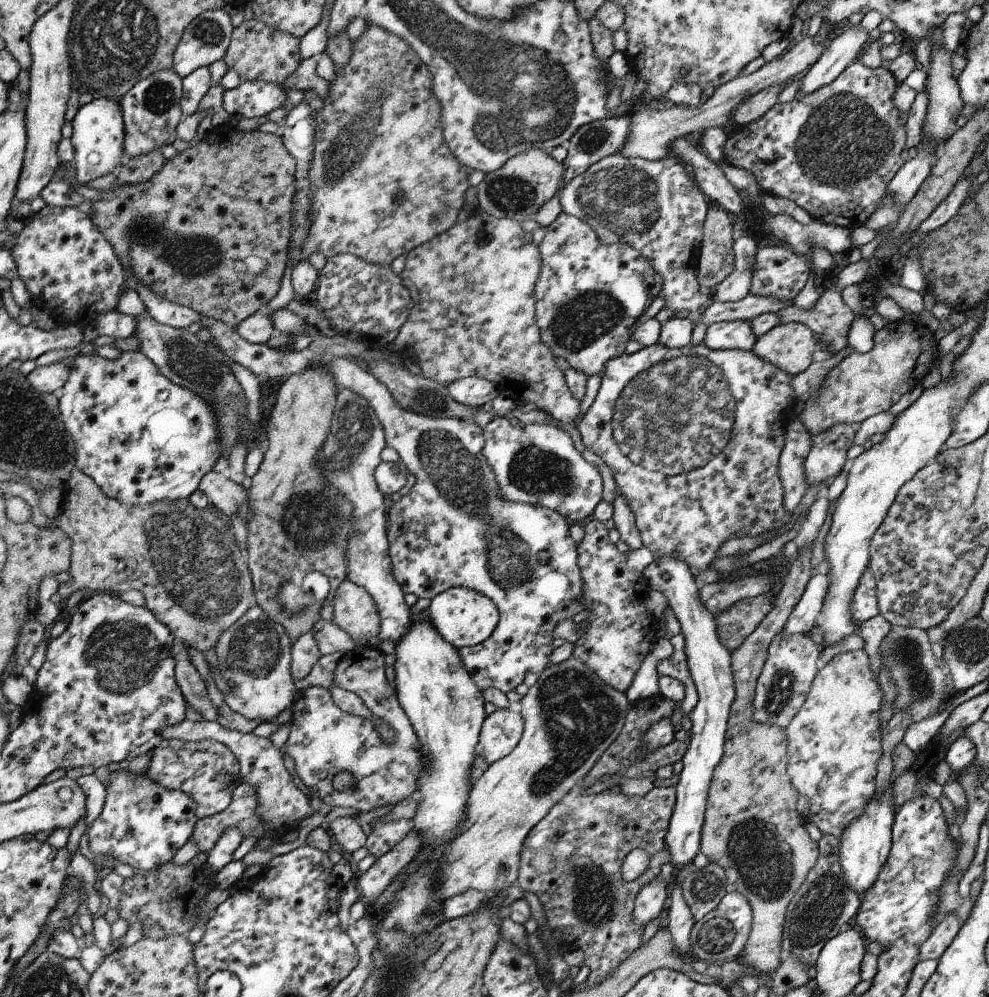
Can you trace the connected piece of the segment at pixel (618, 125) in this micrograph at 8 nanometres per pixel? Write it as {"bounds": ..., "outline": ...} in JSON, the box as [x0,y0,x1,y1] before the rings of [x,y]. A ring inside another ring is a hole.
{"bounds":[563,114,630,184],"outline":[[[630,114],[620,117],[601,119],[582,126],[568,140],[567,156],[563,161],[565,171],[565,184],[590,166],[610,157],[621,150],[630,131]]]}

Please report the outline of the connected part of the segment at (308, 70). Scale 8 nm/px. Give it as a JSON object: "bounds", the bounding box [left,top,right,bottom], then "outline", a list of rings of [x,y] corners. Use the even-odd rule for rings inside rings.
{"bounds":[281,53,330,101],"outline":[[[322,53],[301,60],[299,68],[281,85],[286,86],[286,94],[290,89],[301,89],[302,91],[313,90],[322,101],[330,96],[329,82],[316,73],[321,58]]]}

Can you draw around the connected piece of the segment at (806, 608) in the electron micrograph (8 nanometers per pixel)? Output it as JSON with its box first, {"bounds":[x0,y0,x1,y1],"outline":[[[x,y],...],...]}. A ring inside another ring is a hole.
{"bounds":[781,573,828,637],"outline":[[[817,573],[810,578],[800,601],[792,610],[781,636],[786,637],[799,633],[809,634],[811,632],[819,616],[823,599],[826,597],[828,584],[828,576]]]}

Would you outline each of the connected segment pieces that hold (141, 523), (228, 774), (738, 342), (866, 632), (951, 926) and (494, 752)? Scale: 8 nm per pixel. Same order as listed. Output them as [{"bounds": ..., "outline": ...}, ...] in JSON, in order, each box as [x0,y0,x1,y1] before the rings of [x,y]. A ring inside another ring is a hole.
[{"bounds":[54,469,258,654],"outline":[[[77,469],[64,482],[63,492],[60,514],[54,524],[73,540],[73,548],[68,570],[72,580],[60,586],[60,596],[66,598],[76,590],[119,595],[137,589],[144,594],[145,607],[173,631],[176,639],[203,654],[216,648],[222,634],[258,606],[248,557],[239,549],[231,520],[222,510],[198,510],[190,498],[134,507],[110,499],[89,475]]]},{"bounds":[146,739,242,819],"outline":[[[211,739],[163,740],[162,744],[154,749],[146,774],[161,786],[192,795],[197,802],[198,819],[222,813],[230,805],[237,787],[242,784],[241,766],[237,756],[224,743]]]},{"bounds":[703,320,757,351],"outline":[[[750,320],[723,321],[708,326],[703,344],[711,350],[751,351],[757,338],[752,333]]]},{"bounds":[857,614,892,677],"outline":[[[880,614],[873,617],[870,621],[864,621],[858,624],[857,632],[864,640],[864,651],[870,658],[870,670],[879,677],[882,665],[881,656],[879,654],[880,646],[884,638],[891,632],[892,626]]]},{"bounds":[919,913,961,961],"outline":[[[953,913],[946,915],[944,920],[935,926],[928,939],[920,946],[919,961],[940,959],[958,935],[960,928],[961,925],[958,923],[956,915]]]},{"bounds":[479,709,523,766],"outline":[[[498,709],[482,724],[479,733],[479,756],[490,766],[510,755],[523,736],[521,714],[512,710]]]}]

